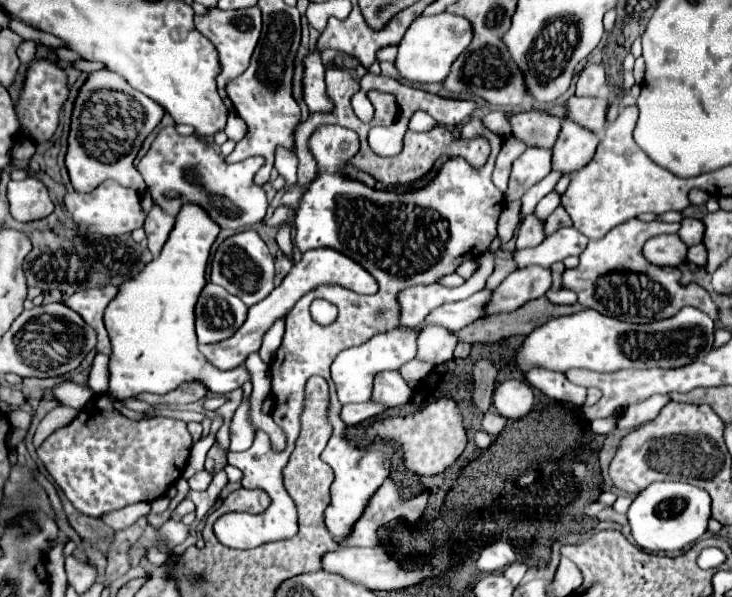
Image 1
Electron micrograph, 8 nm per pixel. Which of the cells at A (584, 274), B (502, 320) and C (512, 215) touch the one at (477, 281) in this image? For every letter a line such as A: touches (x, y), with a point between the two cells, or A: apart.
A: apart
B: apart
C: touches (500, 240)

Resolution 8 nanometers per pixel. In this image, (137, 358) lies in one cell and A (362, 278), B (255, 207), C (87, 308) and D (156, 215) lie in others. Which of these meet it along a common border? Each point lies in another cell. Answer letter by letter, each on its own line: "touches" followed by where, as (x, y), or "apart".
A: touches (213, 365)
B: touches (204, 209)
C: touches (105, 325)
D: touches (167, 237)

